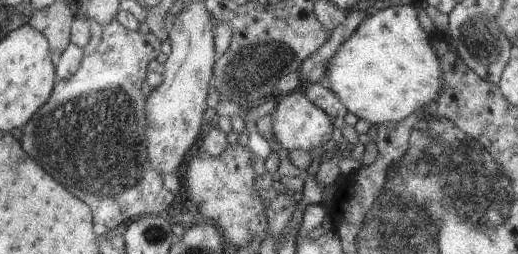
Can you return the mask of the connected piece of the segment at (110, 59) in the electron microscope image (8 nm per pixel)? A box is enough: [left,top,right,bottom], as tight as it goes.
[19,19,175,237]

